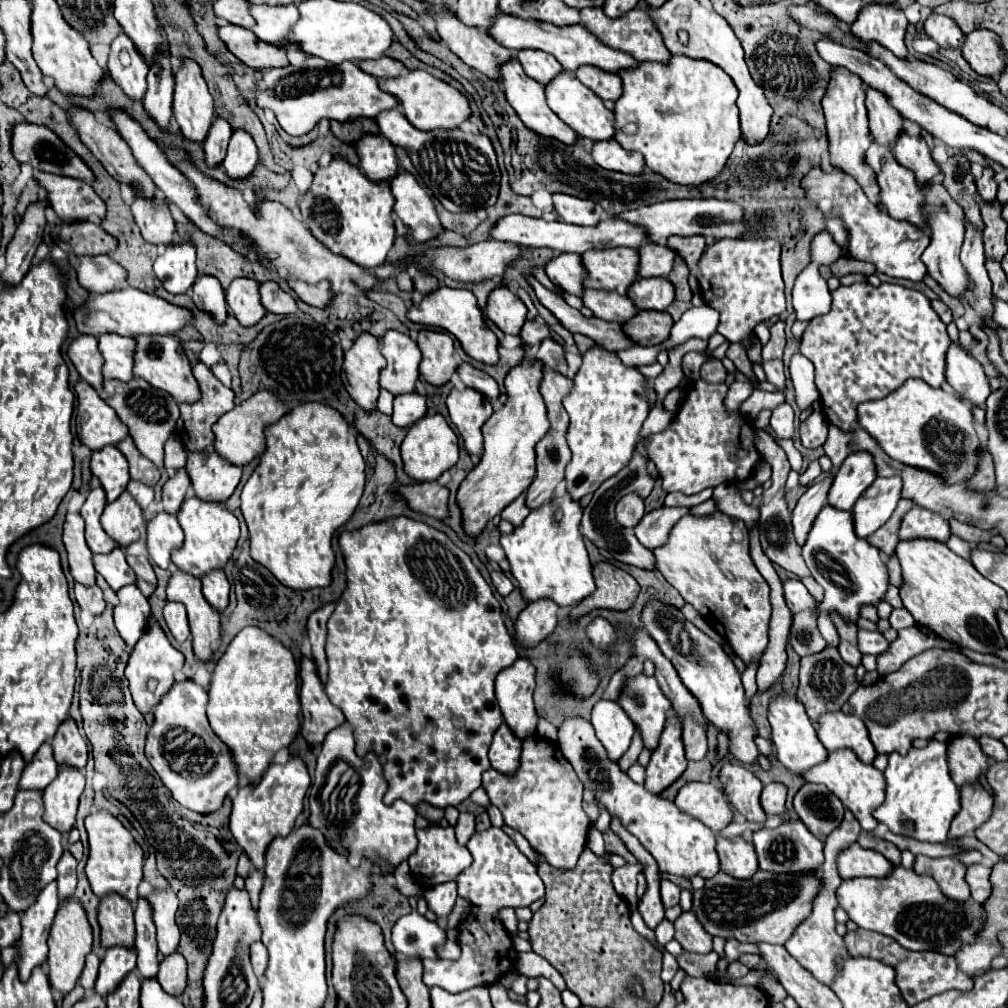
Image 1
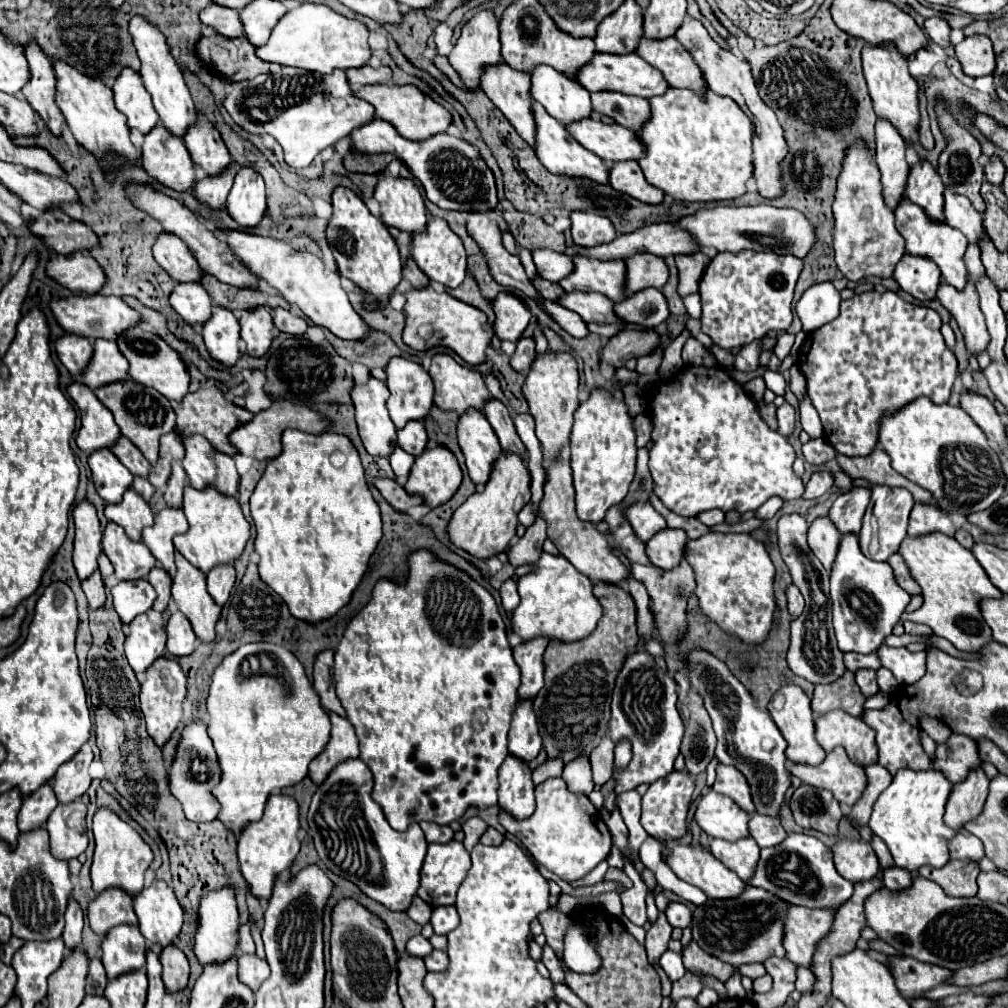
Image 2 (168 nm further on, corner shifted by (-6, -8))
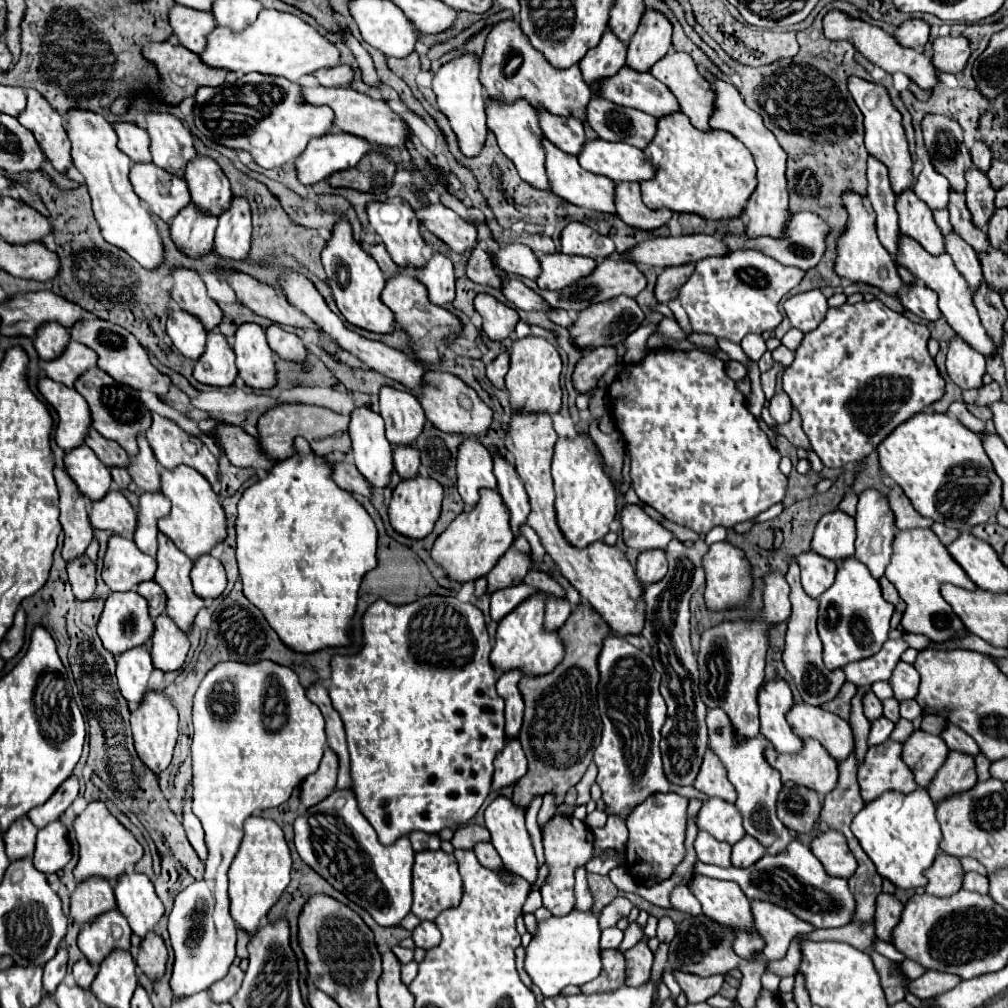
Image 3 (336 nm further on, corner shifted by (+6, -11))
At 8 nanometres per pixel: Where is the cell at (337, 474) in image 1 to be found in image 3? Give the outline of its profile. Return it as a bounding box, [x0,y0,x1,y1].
[235,437,377,653]

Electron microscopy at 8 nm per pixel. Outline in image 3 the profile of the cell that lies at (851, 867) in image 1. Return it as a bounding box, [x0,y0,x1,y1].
[811,831,857,877]

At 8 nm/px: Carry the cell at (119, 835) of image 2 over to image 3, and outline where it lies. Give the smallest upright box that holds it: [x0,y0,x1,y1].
[73,801,143,883]

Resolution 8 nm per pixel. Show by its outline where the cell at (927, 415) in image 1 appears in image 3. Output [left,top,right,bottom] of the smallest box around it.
[879,413,1001,531]

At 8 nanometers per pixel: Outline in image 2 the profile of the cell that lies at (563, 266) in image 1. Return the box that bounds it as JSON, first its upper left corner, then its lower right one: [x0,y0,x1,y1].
[531,248,573,282]

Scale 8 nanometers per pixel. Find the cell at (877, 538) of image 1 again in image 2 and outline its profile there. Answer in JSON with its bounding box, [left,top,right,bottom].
[889,554,921,596]

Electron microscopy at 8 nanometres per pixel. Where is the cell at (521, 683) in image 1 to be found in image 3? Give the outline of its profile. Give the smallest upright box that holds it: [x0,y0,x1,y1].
[493,737,527,791]

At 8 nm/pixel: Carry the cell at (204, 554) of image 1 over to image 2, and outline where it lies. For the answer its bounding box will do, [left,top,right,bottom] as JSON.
[173,484,249,572]

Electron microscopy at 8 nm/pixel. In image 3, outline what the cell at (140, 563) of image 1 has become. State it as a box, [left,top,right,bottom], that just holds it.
[137,579,165,619]

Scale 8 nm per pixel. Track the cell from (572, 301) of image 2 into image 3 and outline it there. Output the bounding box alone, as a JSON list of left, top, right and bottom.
[503,277,553,313]

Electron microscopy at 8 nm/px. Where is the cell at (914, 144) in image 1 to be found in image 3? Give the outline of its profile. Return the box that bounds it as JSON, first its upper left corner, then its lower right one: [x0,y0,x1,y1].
[897,187,945,253]

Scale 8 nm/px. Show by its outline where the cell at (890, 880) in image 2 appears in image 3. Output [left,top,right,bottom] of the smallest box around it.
[875,893,903,941]

